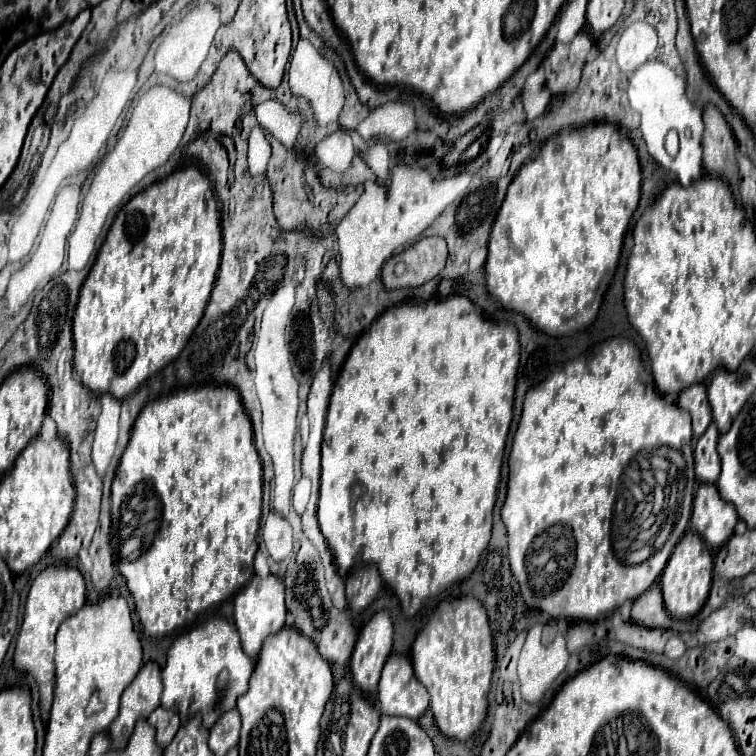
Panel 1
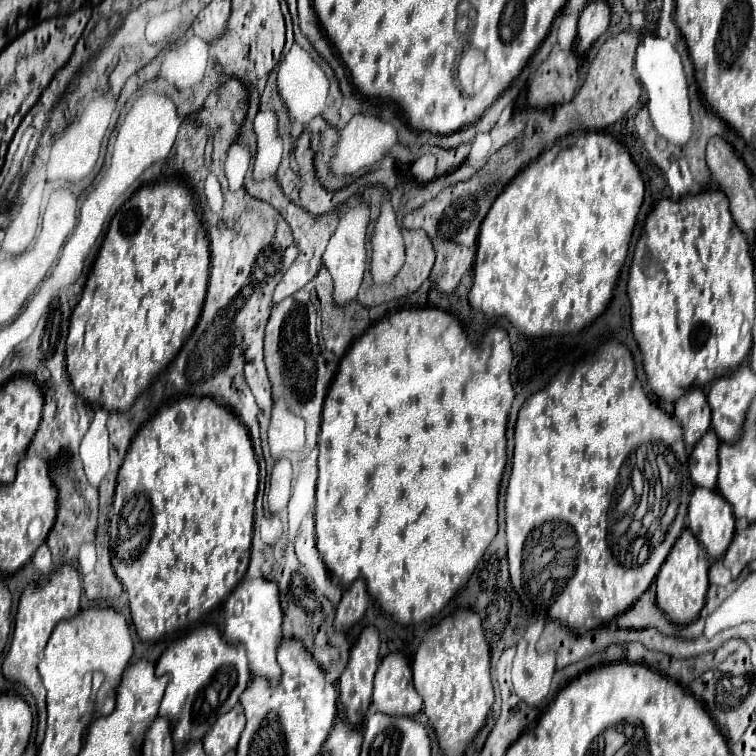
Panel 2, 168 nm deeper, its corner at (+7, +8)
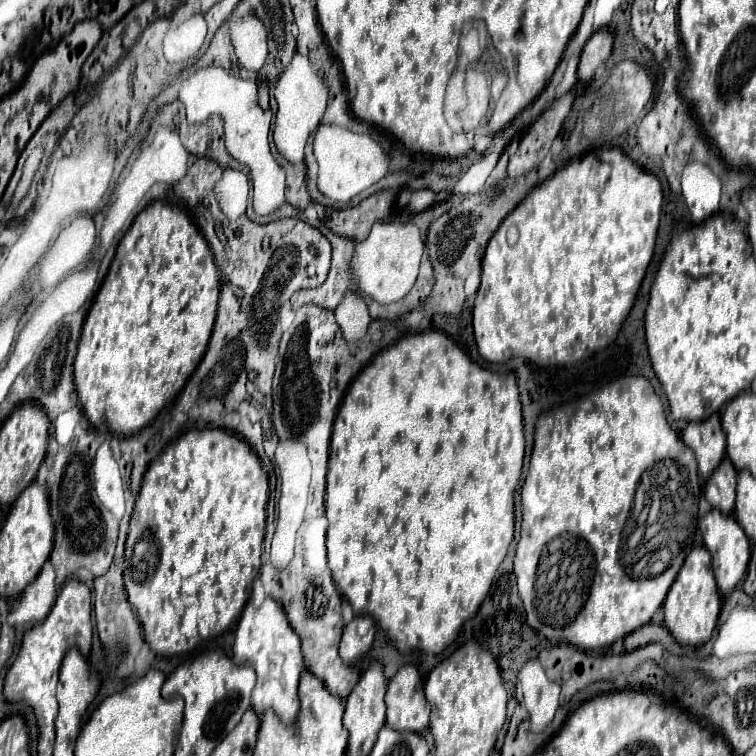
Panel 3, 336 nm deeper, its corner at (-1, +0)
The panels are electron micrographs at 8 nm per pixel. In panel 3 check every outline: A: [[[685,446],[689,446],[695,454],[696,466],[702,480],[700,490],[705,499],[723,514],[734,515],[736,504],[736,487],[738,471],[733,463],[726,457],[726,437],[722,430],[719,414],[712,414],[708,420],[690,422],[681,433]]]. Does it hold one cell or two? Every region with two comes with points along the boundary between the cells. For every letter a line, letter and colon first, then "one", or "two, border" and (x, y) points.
A: two, border (726, 457), (714, 471), (702, 484)

